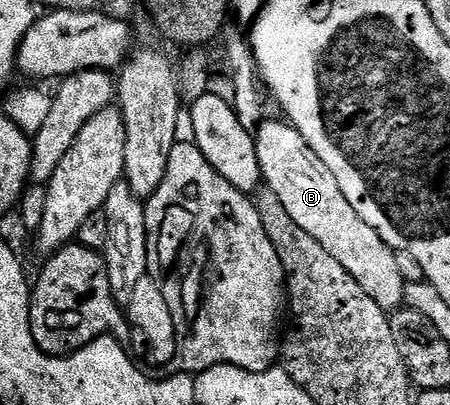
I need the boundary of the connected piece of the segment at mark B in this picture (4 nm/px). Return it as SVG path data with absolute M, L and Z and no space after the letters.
M264 120L254 131L263 185L282 200L290 220L304 232L310 232L310 236L314 236L314 240L318 240L318 244L322 244L322 248L326 248L326 252L330 252L330 256L362 284L366 296L383 310L399 309L403 305L406 283L402 272L398 272L396 251L384 243L382 236L378 236L354 208L350 208L350 200L342 196L338 180L334 180L330 168L314 156L314 148L302 140L302 132L294 129L287 120L279 121Z

